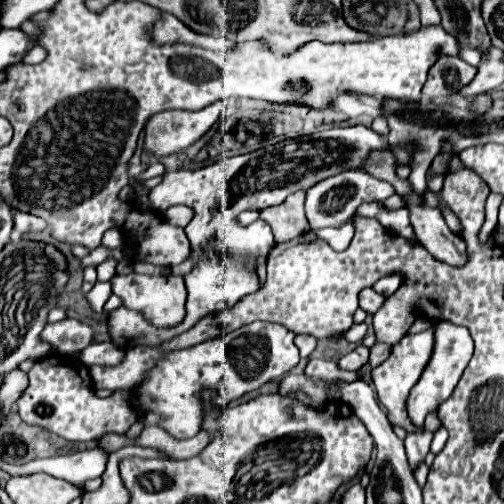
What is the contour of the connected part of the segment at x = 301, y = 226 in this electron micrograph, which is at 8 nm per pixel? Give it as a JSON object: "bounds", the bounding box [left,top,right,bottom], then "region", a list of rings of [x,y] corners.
{"bounds":[272,192,310,240],"region":[[[294,192],[286,198],[284,216],[276,216],[276,226],[272,226],[272,230],[276,232],[276,238],[292,240],[308,232],[310,226],[302,214],[304,214],[304,192]]]}

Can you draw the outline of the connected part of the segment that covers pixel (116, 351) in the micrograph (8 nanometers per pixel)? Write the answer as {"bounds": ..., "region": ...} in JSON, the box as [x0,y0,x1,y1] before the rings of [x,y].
{"bounds":[80,342,124,366],"region":[[[94,342],[80,352],[80,360],[86,366],[118,366],[124,360],[124,350],[114,342]]]}

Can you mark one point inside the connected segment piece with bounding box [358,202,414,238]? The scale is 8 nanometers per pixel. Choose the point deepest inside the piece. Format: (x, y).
(396, 221)

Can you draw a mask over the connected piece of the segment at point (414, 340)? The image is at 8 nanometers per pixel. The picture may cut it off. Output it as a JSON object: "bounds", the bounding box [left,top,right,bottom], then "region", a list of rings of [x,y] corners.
{"bounds":[372,328,434,432],"region":[[[428,328],[420,334],[406,334],[398,344],[392,346],[392,352],[390,356],[372,370],[372,382],[374,382],[374,388],[376,388],[376,396],[380,400],[382,406],[386,406],[386,416],[390,420],[392,426],[402,426],[406,432],[422,432],[422,428],[414,426],[410,416],[408,416],[408,410],[406,410],[406,400],[408,400],[408,394],[412,390],[412,386],[418,382],[424,366],[428,364],[430,360],[430,352],[432,352],[432,342],[434,342],[434,330]]]}

